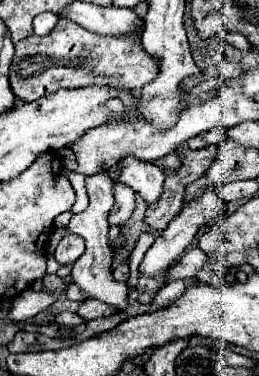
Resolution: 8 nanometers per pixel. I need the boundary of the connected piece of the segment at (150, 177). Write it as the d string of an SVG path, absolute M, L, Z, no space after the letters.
M130 156L130 158L122 160L120 170L122 170L122 174L116 182L128 184L132 190L136 190L136 194L142 196L142 200L146 204L154 204L154 200L160 200L162 184L164 184L166 176L164 176L164 172L160 172L158 166L154 166L150 162L134 160Z

